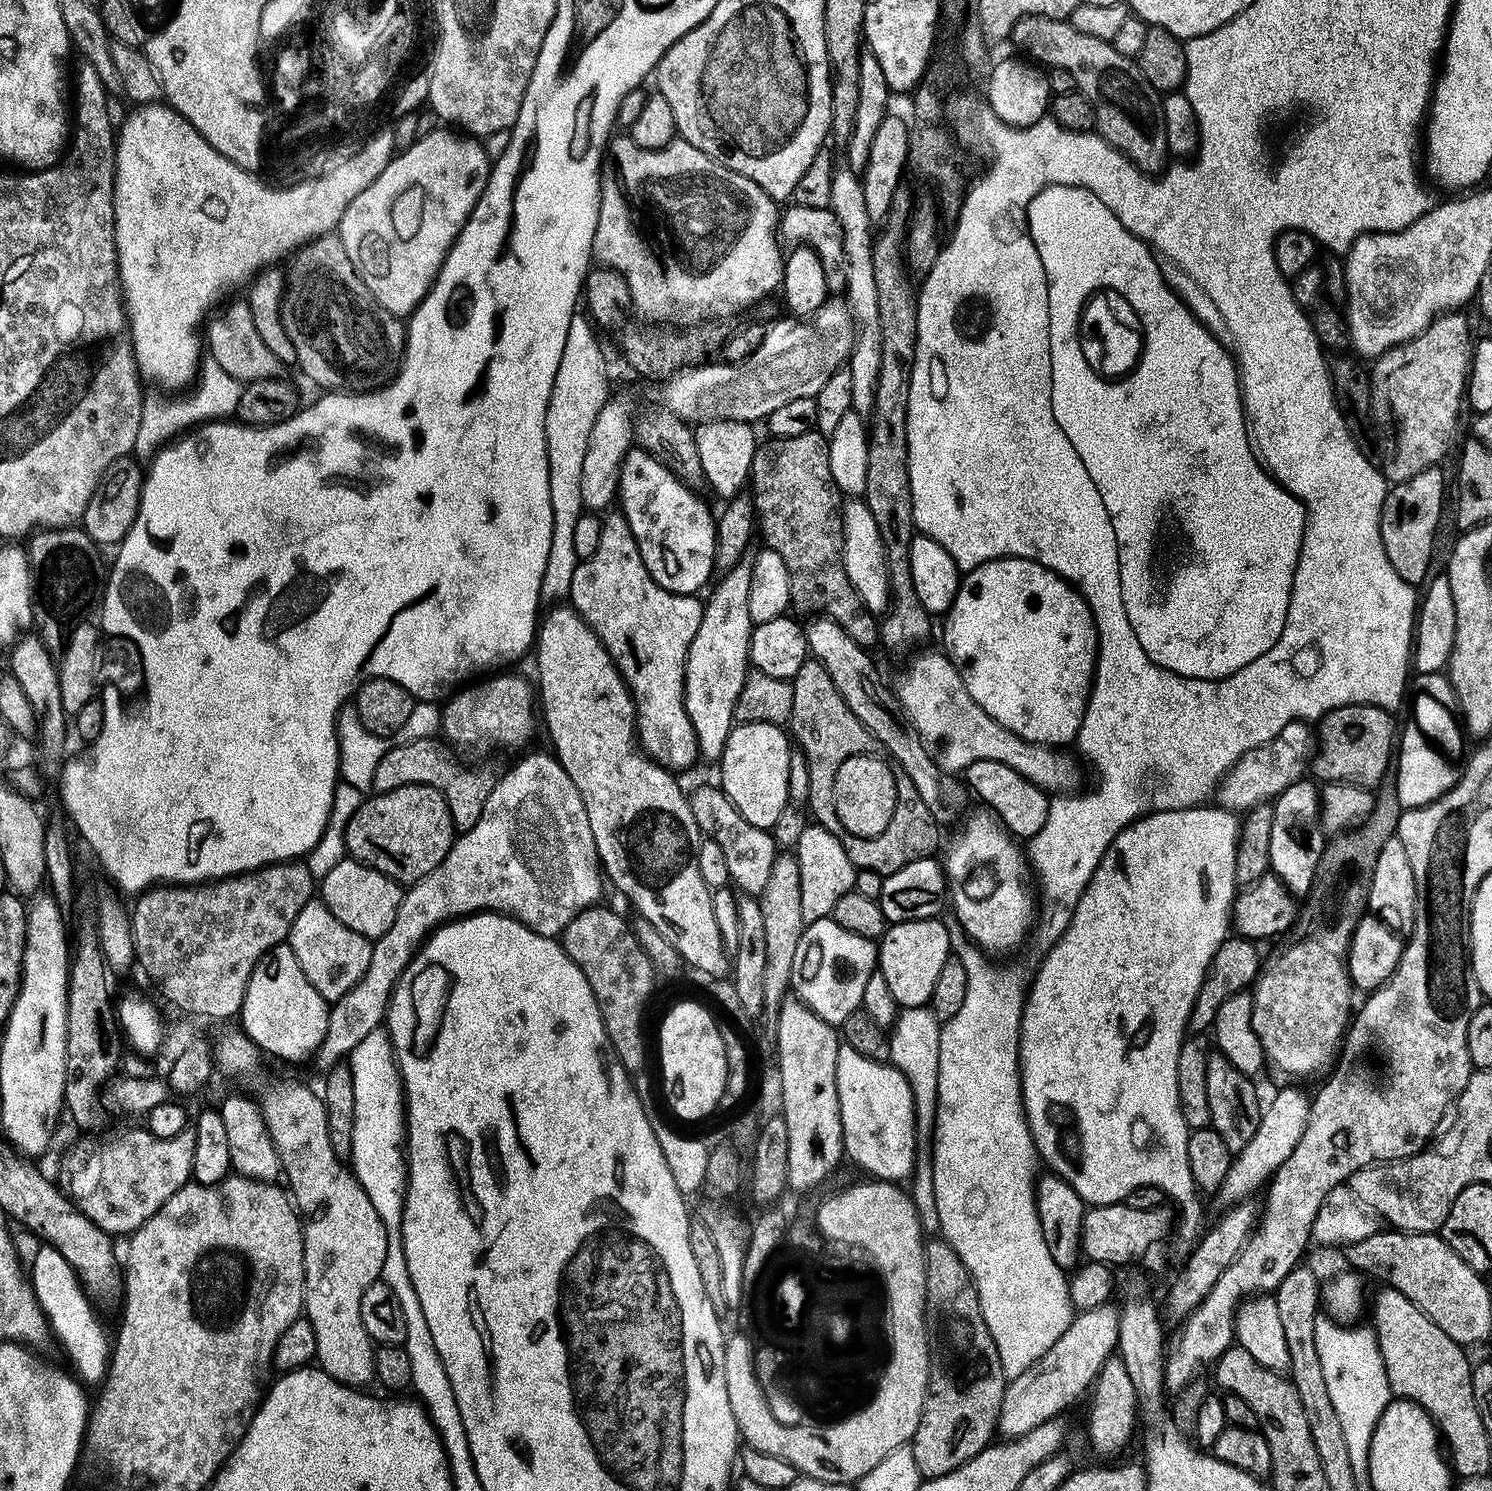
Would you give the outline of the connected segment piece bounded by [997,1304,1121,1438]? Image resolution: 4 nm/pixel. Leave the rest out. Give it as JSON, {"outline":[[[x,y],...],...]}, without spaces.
{"outline":[[[1104,1305],[1088,1312],[1079,1313],[1068,1329],[1057,1337],[1038,1361],[1031,1363],[1001,1395],[997,1429],[1006,1438],[1022,1436],[1074,1403],[1092,1381],[1103,1371],[1110,1352],[1119,1345],[1121,1325],[1119,1317],[1112,1315],[1112,1306]]]}

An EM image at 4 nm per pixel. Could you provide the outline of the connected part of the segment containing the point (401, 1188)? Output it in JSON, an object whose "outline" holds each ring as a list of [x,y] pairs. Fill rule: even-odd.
{"outline":[[[377,1030],[366,1034],[350,1053],[354,1078],[354,1128],[350,1167],[356,1181],[366,1190],[374,1210],[389,1233],[400,1231],[406,1191],[406,1097],[389,1033]]]}

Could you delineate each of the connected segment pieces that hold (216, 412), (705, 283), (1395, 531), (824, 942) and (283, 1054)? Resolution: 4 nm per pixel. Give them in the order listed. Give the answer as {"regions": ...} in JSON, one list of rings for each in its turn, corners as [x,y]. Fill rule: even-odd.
{"regions":[[[[205,361],[194,384],[196,390],[181,401],[164,398],[154,392],[144,394],[139,433],[133,437],[132,452],[140,462],[151,461],[156,451],[163,447],[168,438],[192,425],[220,420],[235,413],[243,392],[240,381],[232,378],[217,363]],[[228,415],[228,416],[226,416]]],[[[624,134],[624,136],[617,135],[615,139],[609,143],[606,152],[607,160],[602,168],[602,199],[600,202],[600,217],[598,218],[598,224],[596,226],[596,238],[595,243],[598,245],[598,252],[605,256],[608,259],[608,264],[615,270],[617,273],[623,274],[626,277],[628,283],[628,294],[630,297],[631,307],[634,309],[635,315],[636,312],[644,320],[649,320],[652,324],[668,324],[664,326],[671,326],[676,330],[691,329],[696,327],[699,324],[711,321],[713,318],[732,318],[735,312],[740,312],[743,308],[748,308],[751,304],[756,304],[768,291],[771,290],[772,284],[779,285],[781,283],[782,277],[784,275],[784,266],[782,263],[782,252],[780,256],[780,248],[776,245],[776,236],[778,240],[778,212],[776,216],[776,208],[778,208],[777,201],[774,201],[770,198],[770,194],[766,194],[766,190],[762,190],[762,186],[758,186],[758,182],[754,182],[750,178],[746,178],[746,174],[738,174],[734,170],[730,170],[726,166],[722,166],[714,158],[710,158],[706,154],[702,154],[702,150],[698,150],[698,146],[690,146],[690,142],[686,142],[682,139],[674,139],[665,148],[659,148],[651,152],[646,150],[634,143],[631,135]]],[[[1433,466],[1414,474],[1414,478],[1406,482],[1391,485],[1380,511],[1380,533],[1384,549],[1387,550],[1388,557],[1400,576],[1406,583],[1413,586],[1420,586],[1420,583],[1423,585],[1429,579],[1428,567],[1432,564],[1436,527],[1439,526],[1440,515],[1444,512],[1444,472],[1442,469],[1443,467]]],[[[831,918],[811,921],[800,939],[802,955],[798,960],[800,992],[803,1003],[822,1020],[843,1025],[851,1012],[861,1007],[868,979],[878,964],[878,948],[867,936],[847,932]]],[[[285,942],[275,944],[254,966],[244,995],[244,1005],[240,1007],[238,1016],[244,1019],[244,1035],[254,1041],[263,1053],[268,1055],[269,1052],[280,1060],[304,1060],[307,1056],[315,1057],[319,1053],[328,1029],[329,1007],[329,1001],[324,1000],[314,986],[310,986],[306,974],[302,974],[302,966],[298,966],[298,958],[294,958],[294,950]]]]}

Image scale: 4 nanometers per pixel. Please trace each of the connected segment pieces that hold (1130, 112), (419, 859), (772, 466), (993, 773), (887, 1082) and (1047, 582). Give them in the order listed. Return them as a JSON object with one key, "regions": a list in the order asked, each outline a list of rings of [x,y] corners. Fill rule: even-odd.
{"regions":[[[[1028,16],[1018,21],[1010,40],[1022,51],[1032,52],[1033,61],[1048,64],[1049,69],[1061,68],[1074,74],[1076,91],[1092,104],[1096,114],[1094,128],[1103,140],[1131,160],[1141,172],[1160,174],[1165,171],[1170,153],[1160,109],[1161,97],[1133,57],[1118,54],[1118,50],[1114,50],[1107,40],[1082,34],[1068,20],[1051,20],[1041,16]]],[[[407,784],[389,792],[369,795],[357,812],[351,813],[347,818],[345,846],[349,857],[371,864],[394,880],[415,882],[440,865],[442,858],[446,858],[446,854],[452,849],[457,835],[458,826],[452,821],[450,806],[442,793],[429,784]]],[[[815,428],[796,436],[771,437],[765,443],[759,443],[753,456],[749,481],[754,497],[756,524],[764,524],[760,530],[766,530],[761,539],[767,548],[776,546],[775,552],[778,554],[782,553],[782,544],[784,550],[790,550],[788,536],[792,536],[792,532],[788,532],[788,528],[812,528],[812,516],[816,516],[816,512],[820,512],[816,520],[824,520],[824,512],[832,512],[832,508],[840,504],[840,491],[830,473],[828,437]]],[[[976,760],[966,769],[966,784],[985,800],[987,807],[999,816],[1000,823],[1013,837],[1034,838],[1042,830],[1048,817],[1050,796],[1045,789],[1039,788],[1025,778],[1023,772],[1014,770],[1003,760]]],[[[841,1047],[840,1053],[837,1056],[837,1096],[840,1103],[840,1125],[844,1127],[844,1136],[846,1140],[852,1143],[854,1151],[860,1155],[860,1160],[873,1172],[873,1177],[879,1178],[884,1182],[896,1182],[899,1181],[899,1176],[904,1176],[912,1168],[912,1159],[916,1156],[916,1116],[918,1117],[918,1109],[916,1101],[912,1095],[912,1086],[909,1084],[908,1079],[904,1076],[903,1072],[895,1066],[889,1066],[884,1062],[877,1062],[874,1060],[867,1060],[862,1054],[858,1054],[850,1047]]],[[[1003,556],[1001,560],[991,560],[982,566],[978,566],[970,573],[967,573],[960,581],[960,589],[951,608],[946,613],[948,625],[944,628],[944,644],[947,655],[957,665],[968,664],[966,671],[966,683],[973,699],[977,701],[993,717],[1000,714],[1000,695],[1028,696],[1028,717],[1014,728],[1014,731],[1021,740],[1034,744],[1047,744],[1049,746],[1064,746],[1067,740],[1070,742],[1077,739],[1077,732],[1084,723],[1084,712],[1088,709],[1088,698],[1094,683],[1094,673],[1097,662],[1097,631],[1096,623],[1092,617],[1092,609],[1087,600],[1069,581],[1065,580],[1057,572],[1051,572],[1049,568],[1043,568],[1032,560],[1023,560],[1017,556]]]]}

